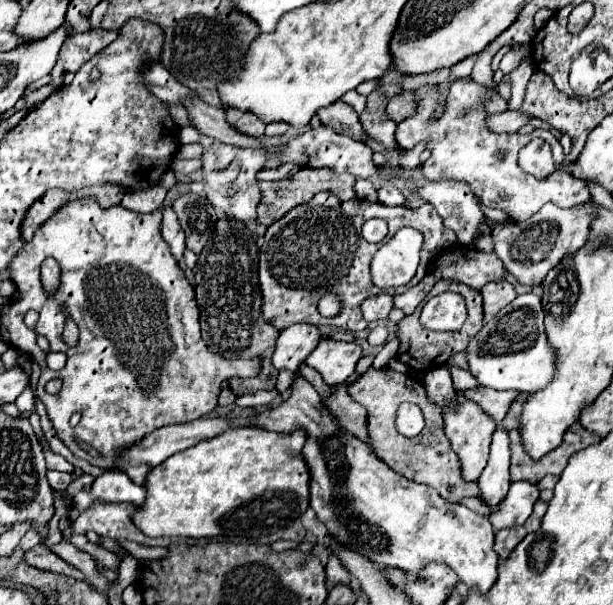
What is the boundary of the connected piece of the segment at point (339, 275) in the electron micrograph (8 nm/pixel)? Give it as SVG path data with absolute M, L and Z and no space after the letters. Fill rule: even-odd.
M319 192L313 196L311 202L293 208L281 220L277 220L267 228L265 242L259 252L259 286L263 294L261 312L269 324L273 324L279 330L297 322L305 322L313 326L331 324L331 326L341 326L345 330L363 330L367 326L359 306L365 298L377 294L377 286L371 282L371 270L369 270L371 258L377 252L377 244L369 244L361 234L361 226L365 222L363 208L365 204L359 198L341 202L331 192ZM327 292L333 292L341 298L341 312L337 318L321 318L317 310L319 300Z

